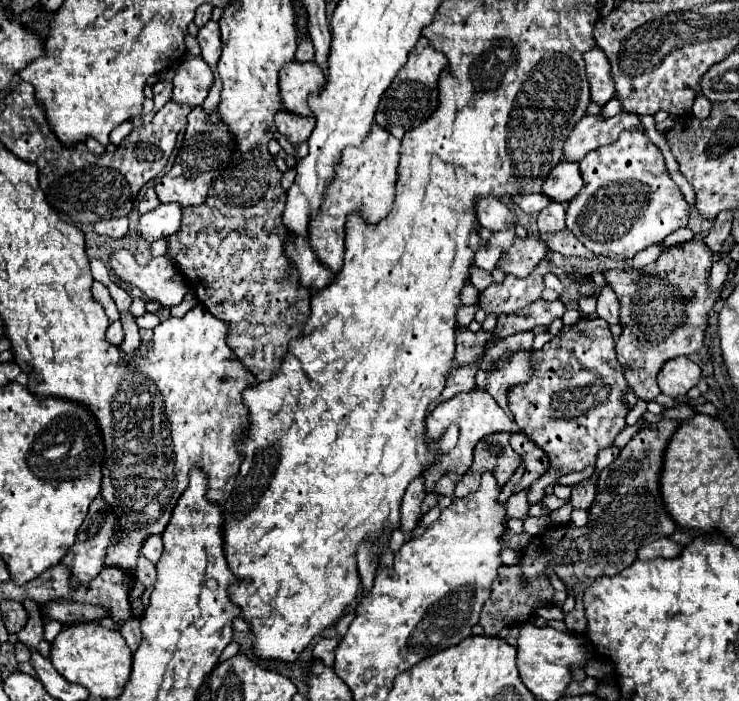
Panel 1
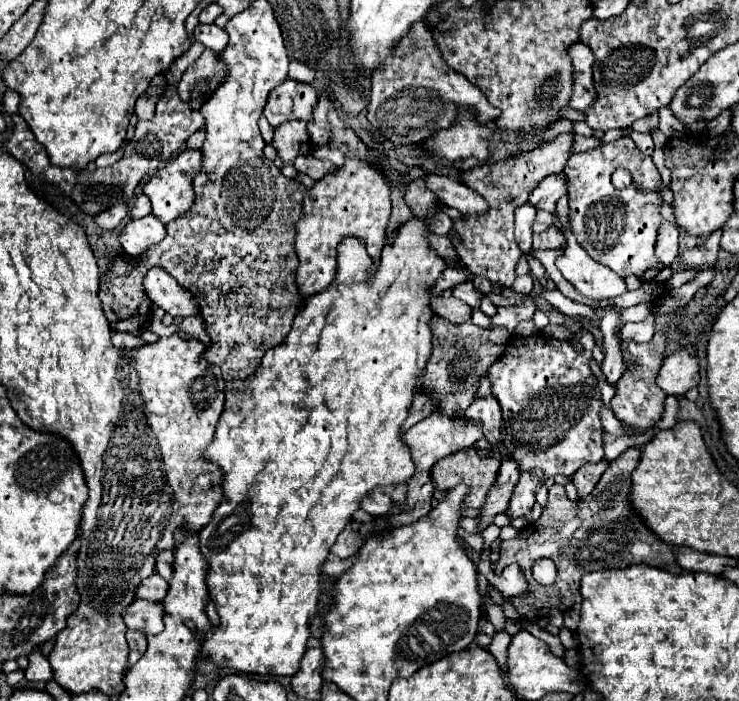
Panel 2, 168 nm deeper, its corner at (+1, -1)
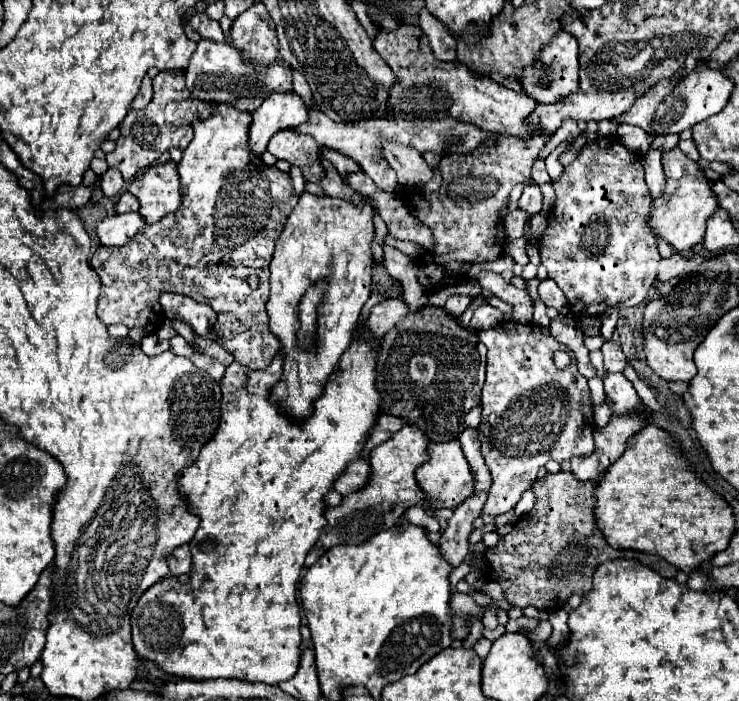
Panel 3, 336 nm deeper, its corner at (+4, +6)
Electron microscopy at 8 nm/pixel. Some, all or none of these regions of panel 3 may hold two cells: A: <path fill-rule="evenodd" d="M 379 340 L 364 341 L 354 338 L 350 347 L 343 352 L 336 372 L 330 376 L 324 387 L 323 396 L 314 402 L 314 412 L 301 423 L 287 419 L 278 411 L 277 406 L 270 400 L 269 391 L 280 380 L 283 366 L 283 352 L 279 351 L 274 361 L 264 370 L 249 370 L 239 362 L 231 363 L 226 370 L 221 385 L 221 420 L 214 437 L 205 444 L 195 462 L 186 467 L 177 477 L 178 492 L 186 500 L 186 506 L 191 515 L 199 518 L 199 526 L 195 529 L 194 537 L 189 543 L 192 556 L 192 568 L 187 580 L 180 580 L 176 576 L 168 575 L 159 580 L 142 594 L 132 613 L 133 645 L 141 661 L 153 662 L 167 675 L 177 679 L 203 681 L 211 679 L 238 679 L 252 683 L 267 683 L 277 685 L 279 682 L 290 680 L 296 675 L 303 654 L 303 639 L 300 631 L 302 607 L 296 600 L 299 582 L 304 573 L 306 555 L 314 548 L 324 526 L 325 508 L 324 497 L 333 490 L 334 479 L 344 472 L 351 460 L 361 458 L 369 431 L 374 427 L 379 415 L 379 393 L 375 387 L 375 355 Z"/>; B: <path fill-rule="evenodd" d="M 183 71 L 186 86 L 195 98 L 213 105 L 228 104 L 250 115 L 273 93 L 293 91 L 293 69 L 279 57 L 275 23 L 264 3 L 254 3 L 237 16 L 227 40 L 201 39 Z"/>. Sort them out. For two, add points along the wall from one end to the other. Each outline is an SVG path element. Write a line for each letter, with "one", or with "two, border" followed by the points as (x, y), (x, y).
A: one
B: two, border (228, 39), (230, 44), (235, 46), (247, 60), (268, 63), (275, 58), (279, 58)

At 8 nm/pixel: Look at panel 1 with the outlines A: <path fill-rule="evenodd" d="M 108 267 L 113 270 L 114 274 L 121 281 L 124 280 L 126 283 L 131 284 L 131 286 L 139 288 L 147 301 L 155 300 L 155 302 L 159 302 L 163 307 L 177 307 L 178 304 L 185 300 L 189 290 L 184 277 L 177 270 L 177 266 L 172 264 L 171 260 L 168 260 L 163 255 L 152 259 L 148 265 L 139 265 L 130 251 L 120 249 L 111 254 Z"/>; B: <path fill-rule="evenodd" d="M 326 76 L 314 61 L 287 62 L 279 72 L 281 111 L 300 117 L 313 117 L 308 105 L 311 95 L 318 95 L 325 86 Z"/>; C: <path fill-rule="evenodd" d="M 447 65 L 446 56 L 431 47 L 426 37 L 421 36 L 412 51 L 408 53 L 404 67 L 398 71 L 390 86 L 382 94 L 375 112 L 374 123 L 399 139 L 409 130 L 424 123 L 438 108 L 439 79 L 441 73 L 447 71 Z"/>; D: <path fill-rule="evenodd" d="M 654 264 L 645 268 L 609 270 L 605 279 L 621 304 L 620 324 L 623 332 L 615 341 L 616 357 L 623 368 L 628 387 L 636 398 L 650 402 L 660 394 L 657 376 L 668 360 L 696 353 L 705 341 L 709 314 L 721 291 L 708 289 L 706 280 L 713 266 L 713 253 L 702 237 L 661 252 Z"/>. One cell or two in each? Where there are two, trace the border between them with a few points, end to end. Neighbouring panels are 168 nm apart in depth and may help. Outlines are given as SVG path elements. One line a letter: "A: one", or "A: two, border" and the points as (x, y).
A: one
B: one
C: one
D: one

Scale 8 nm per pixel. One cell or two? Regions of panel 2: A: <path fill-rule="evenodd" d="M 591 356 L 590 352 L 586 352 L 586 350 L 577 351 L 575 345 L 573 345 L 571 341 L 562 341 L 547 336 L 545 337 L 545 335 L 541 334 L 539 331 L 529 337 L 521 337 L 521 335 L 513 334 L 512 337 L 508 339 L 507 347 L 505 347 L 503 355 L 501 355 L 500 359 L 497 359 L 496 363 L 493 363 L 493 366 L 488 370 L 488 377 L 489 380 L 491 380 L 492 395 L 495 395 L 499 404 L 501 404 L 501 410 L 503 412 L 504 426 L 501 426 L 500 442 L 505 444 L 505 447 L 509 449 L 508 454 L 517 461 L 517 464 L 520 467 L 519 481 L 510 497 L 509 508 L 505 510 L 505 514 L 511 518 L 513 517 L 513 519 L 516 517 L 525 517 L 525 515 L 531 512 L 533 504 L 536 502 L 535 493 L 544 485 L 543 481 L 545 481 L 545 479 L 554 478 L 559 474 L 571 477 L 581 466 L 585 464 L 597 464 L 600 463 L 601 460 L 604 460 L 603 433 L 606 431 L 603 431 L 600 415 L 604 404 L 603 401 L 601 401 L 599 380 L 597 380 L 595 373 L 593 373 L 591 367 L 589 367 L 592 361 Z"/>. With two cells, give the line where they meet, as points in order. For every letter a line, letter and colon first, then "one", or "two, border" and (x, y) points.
A: one

